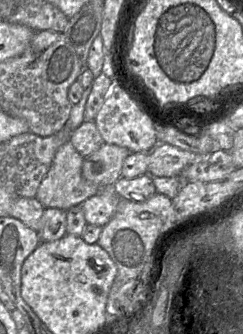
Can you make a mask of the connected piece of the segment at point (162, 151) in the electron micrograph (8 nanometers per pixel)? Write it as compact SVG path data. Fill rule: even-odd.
M158 143L148 153L148 167L145 174L152 177L179 177L185 166L206 160L209 155L182 150L167 143Z

